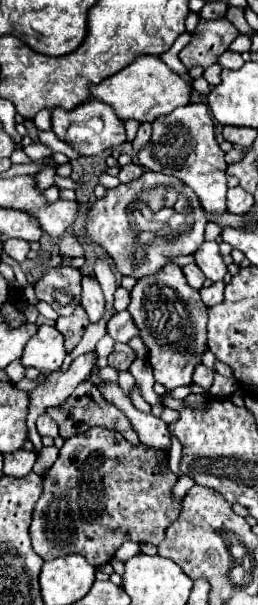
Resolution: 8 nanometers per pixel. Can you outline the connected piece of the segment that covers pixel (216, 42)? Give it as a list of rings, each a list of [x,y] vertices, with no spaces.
[[[214,19],[212,25],[208,21],[200,21],[190,43],[180,51],[180,61],[186,67],[210,67],[218,61],[218,57],[228,49],[228,45],[238,37],[238,29],[228,19]]]

